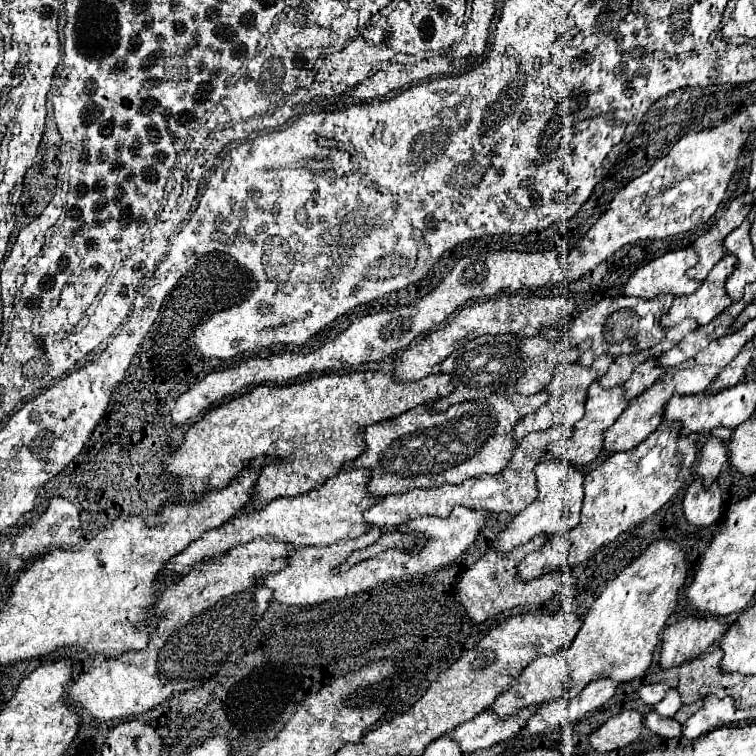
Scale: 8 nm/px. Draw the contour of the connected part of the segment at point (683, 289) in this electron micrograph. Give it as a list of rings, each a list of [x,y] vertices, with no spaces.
[[[690,247],[668,251],[640,267],[622,287],[620,295],[654,299],[662,293],[692,295],[702,281],[686,277],[686,271],[698,263],[698,253]]]

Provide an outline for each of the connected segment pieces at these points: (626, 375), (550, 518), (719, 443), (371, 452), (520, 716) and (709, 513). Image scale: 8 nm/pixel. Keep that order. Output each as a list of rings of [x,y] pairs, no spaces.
[[[648,349],[648,351],[636,351],[636,353],[630,353],[630,355],[622,355],[622,357],[618,357],[618,359],[610,365],[608,373],[606,373],[604,377],[600,377],[598,383],[600,383],[604,389],[612,389],[612,387],[622,385],[622,383],[626,383],[626,381],[630,379],[630,373],[634,373],[634,369],[636,369],[640,363],[648,361],[650,357],[654,357],[654,355],[652,355],[652,349]]]
[[[542,459],[540,465],[534,469],[536,479],[538,479],[538,497],[522,511],[518,513],[508,527],[498,535],[498,539],[494,541],[494,547],[500,553],[506,553],[518,545],[524,545],[528,541],[532,541],[532,537],[536,535],[558,535],[566,529],[572,529],[578,525],[580,521],[580,507],[582,507],[582,499],[584,499],[584,473],[578,471],[574,465],[558,461],[558,459]]]
[[[710,437],[700,451],[700,457],[696,463],[696,473],[702,479],[712,477],[712,481],[714,481],[720,475],[726,461],[728,461],[728,445],[718,437]]]
[[[548,393],[500,397],[490,395],[484,401],[466,401],[452,405],[448,411],[432,411],[430,405],[420,405],[406,411],[394,421],[370,425],[364,431],[368,449],[352,463],[352,467],[372,469],[370,493],[390,495],[408,493],[410,489],[432,489],[444,483],[462,483],[480,475],[496,475],[506,469],[518,445],[514,425],[534,413],[548,401]]]
[[[532,705],[532,707],[526,707],[526,709],[518,709],[514,715],[508,715],[508,717],[498,717],[490,709],[486,709],[484,713],[480,713],[476,717],[472,717],[470,721],[462,723],[454,731],[450,731],[448,735],[454,741],[458,741],[462,753],[472,753],[472,751],[478,751],[478,749],[486,749],[486,747],[492,747],[496,743],[502,743],[502,741],[508,741],[508,739],[516,737],[526,727],[526,721],[540,707],[542,705]]]
[[[696,479],[684,497],[684,515],[692,525],[712,525],[722,515],[722,491],[718,483],[704,487],[702,479]]]

